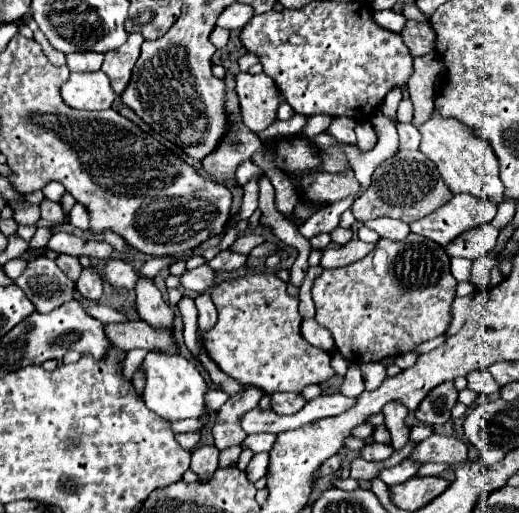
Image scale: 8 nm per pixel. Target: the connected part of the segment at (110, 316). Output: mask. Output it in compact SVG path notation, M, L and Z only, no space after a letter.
M99 304L99 306L89 306L87 312L89 312L93 318L99 318L99 320L105 322L105 324L109 324L109 322L127 322L127 316L125 316L125 314L117 312L115 308L103 306L103 304Z

